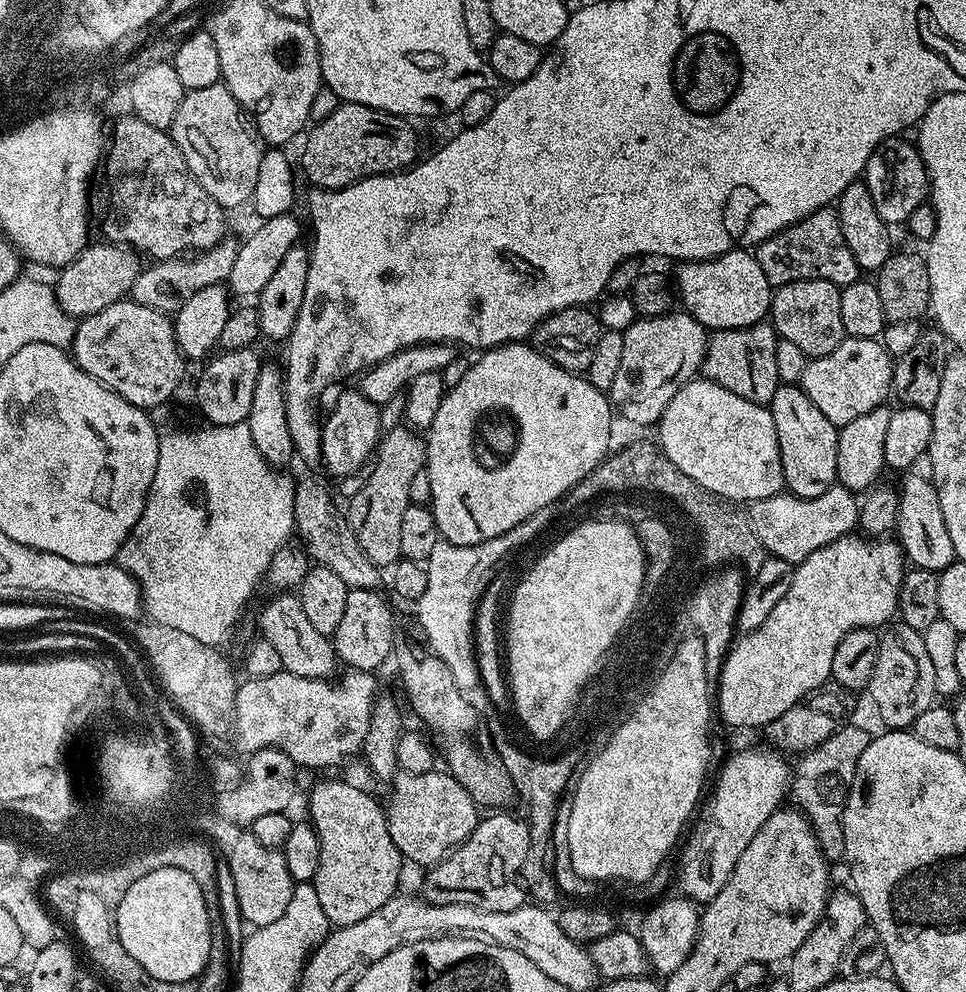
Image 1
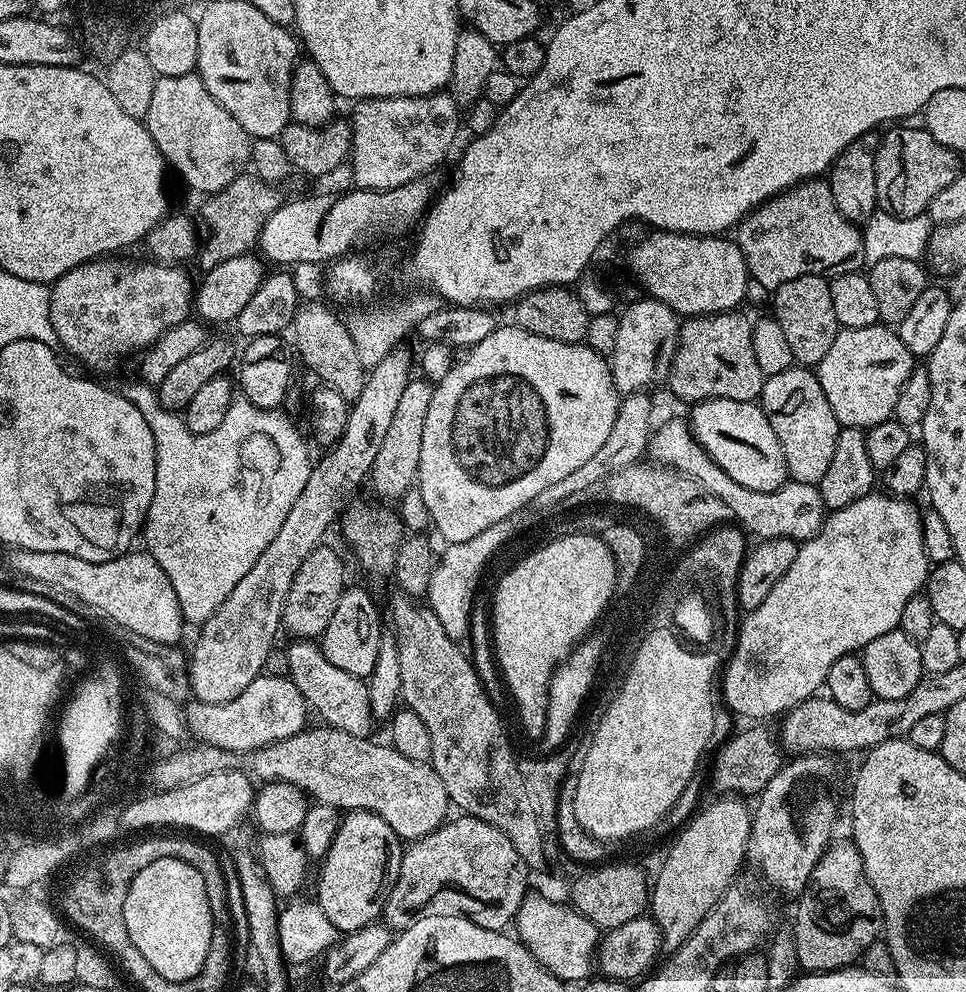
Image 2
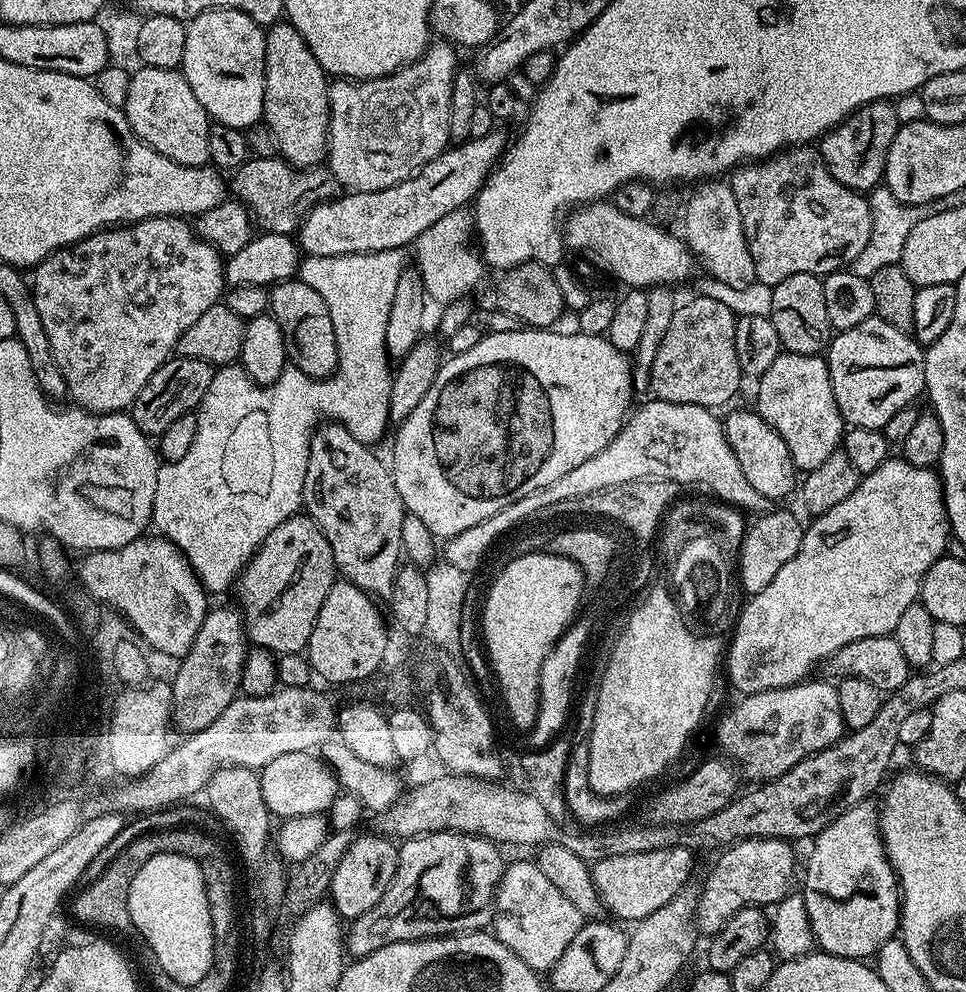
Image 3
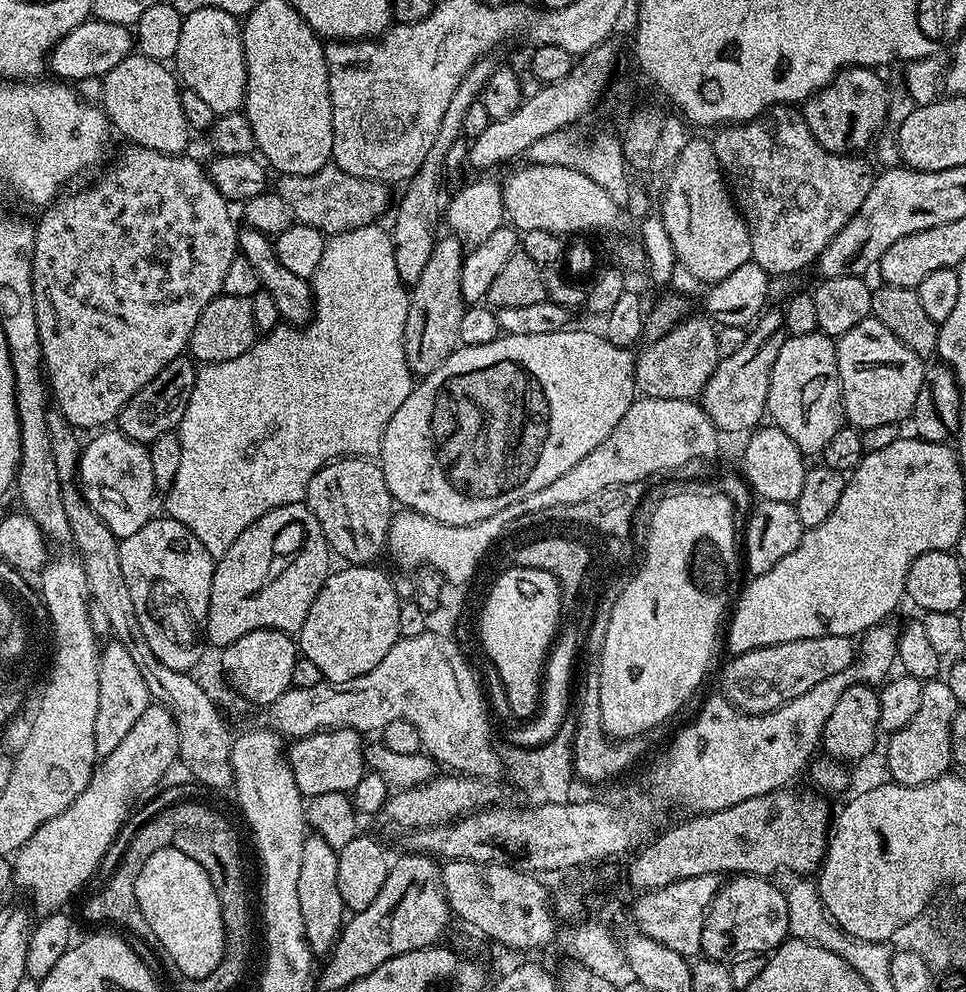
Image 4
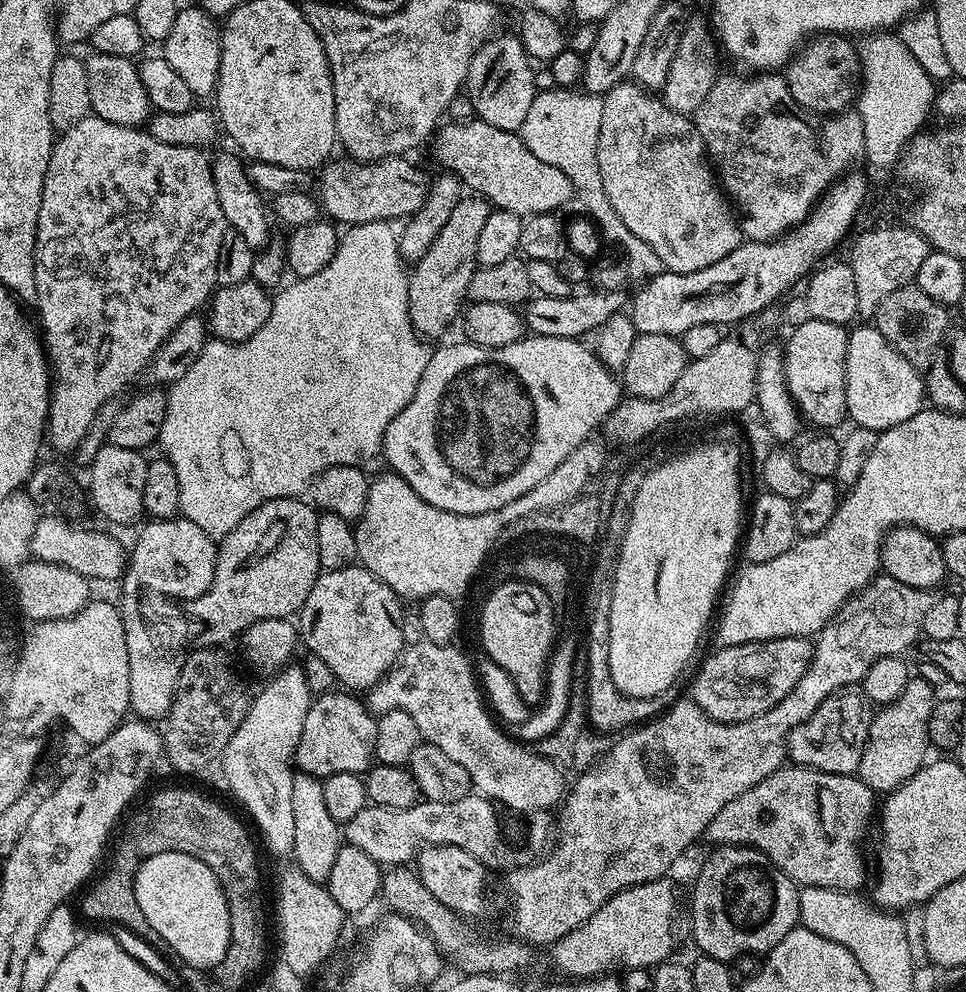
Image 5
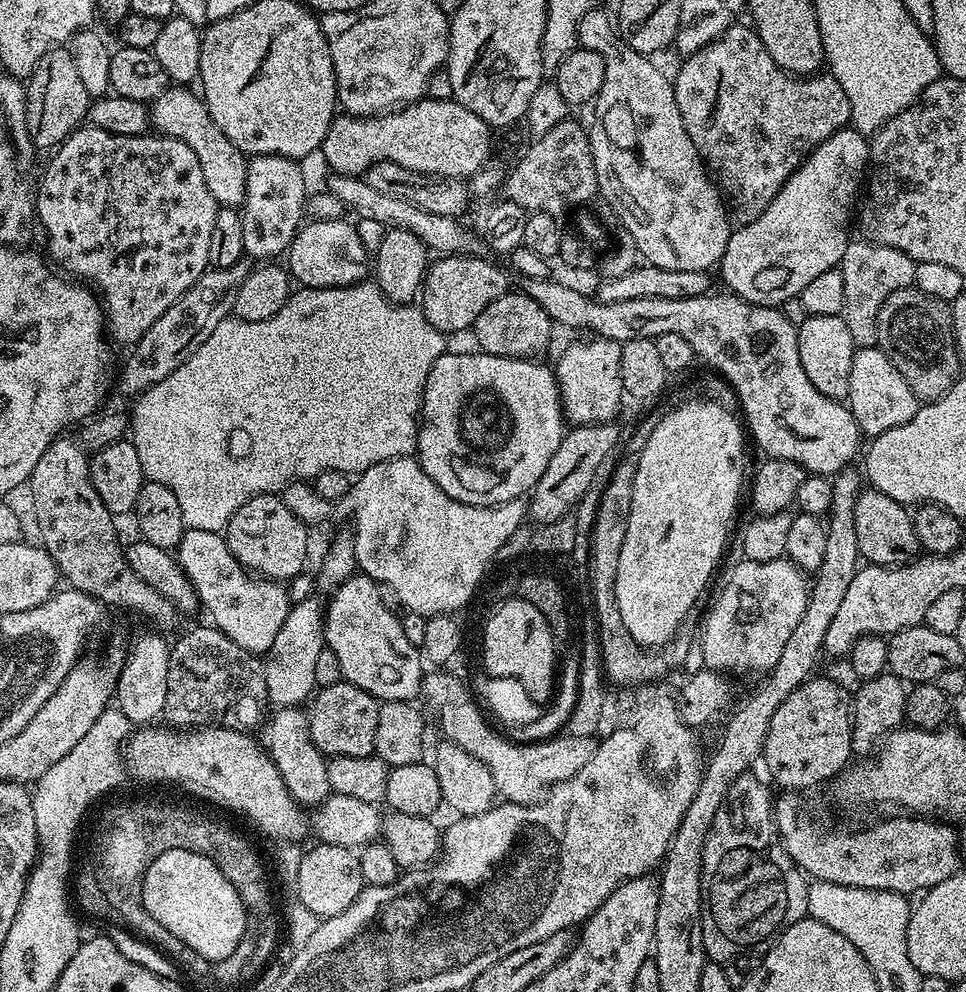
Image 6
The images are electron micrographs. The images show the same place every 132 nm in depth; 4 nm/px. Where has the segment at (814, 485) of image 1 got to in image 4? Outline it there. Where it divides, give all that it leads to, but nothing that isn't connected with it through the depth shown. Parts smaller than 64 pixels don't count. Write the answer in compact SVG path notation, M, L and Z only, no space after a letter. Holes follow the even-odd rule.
M819 331L805 336L788 336L782 350L774 362L774 370L770 374L770 394L768 395L767 415L772 416L771 423L780 428L790 442L794 442L802 450L816 448L823 450L829 440L834 438L837 427L845 423L844 405L838 399L838 377L836 374L836 340Z

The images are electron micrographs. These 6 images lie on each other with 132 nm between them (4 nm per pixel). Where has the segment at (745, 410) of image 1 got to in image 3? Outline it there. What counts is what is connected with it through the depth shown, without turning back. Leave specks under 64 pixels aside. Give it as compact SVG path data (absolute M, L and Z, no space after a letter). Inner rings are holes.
M755 410L732 412L728 417L723 417L722 423L728 444L734 450L734 458L738 458L742 474L746 474L750 486L754 486L754 490L758 490L758 494L762 494L770 502L776 502L791 492L793 495L798 484L798 469L790 458L786 442L782 442L772 425L767 424L764 417Z

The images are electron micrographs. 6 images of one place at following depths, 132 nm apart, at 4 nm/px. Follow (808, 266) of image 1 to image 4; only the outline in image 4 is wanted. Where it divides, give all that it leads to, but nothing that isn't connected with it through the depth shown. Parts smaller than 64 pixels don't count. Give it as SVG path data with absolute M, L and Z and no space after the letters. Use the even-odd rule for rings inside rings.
M792 106L770 108L755 120L721 127L711 137L711 142L736 207L748 223L752 260L772 278L788 276L810 264L815 265L822 250L826 250L842 226L858 214L862 202L866 202L866 194L870 194L874 171L863 160L865 157L826 150L818 138L810 134L810 126L806 126L803 115Z

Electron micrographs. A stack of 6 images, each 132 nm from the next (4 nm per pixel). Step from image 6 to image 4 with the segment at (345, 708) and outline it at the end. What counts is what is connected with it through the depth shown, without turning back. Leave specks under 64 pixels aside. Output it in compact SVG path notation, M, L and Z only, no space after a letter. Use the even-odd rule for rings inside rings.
M327 728L324 732L293 739L287 749L286 759L301 796L311 798L335 792L350 794L354 786L362 782L366 771L366 744L360 740L363 740L361 733L354 728Z

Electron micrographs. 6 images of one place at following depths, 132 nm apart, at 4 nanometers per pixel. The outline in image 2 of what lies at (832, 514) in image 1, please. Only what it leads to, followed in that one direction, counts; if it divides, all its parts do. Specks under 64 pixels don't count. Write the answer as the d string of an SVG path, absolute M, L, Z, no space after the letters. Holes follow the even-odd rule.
M672 420L655 429L652 439L648 441L647 455L655 463L673 468L675 472L683 472L697 480L710 494L722 498L726 506L730 506L732 520L745 533L753 532L760 540L786 538L803 542L817 536L826 519L824 499L819 487L812 482L801 482L789 479L781 488L773 492L746 490L746 486L734 482L730 474L726 474L714 461L704 453L704 448L692 434L691 427L680 420Z

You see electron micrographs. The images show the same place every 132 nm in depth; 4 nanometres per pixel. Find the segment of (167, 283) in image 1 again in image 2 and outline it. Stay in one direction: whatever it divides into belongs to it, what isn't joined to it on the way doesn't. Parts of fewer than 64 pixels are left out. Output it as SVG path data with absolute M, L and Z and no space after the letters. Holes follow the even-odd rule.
M242 174L226 186L226 190L211 193L208 200L201 206L200 212L204 215L204 228L208 233L203 233L202 247L198 252L201 269L207 270L218 266L218 262L226 262L226 258L234 258L251 253L257 247L262 226L274 214L274 210L279 208L282 197L277 189L268 184L265 180L260 180L255 174Z

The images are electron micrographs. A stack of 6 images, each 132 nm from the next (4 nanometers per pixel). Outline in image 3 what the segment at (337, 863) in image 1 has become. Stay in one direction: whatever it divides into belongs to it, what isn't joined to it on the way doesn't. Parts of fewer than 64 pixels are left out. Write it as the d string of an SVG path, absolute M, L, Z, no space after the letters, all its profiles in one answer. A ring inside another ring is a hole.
M357 835L334 871L330 903L336 907L337 914L348 922L374 910L374 906L378 906L382 894L386 894L386 890L392 885L392 879L396 877L400 857L397 845L385 835L373 835Z

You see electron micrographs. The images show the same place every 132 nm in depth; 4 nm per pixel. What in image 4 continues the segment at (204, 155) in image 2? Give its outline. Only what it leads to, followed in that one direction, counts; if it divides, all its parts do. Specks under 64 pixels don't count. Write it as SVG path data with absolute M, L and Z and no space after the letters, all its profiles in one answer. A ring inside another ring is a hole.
M139 54L126 57L114 70L102 78L102 98L99 103L108 123L128 139L129 145L158 150L162 154L179 156L188 144L188 119L182 110L181 81L167 63Z

